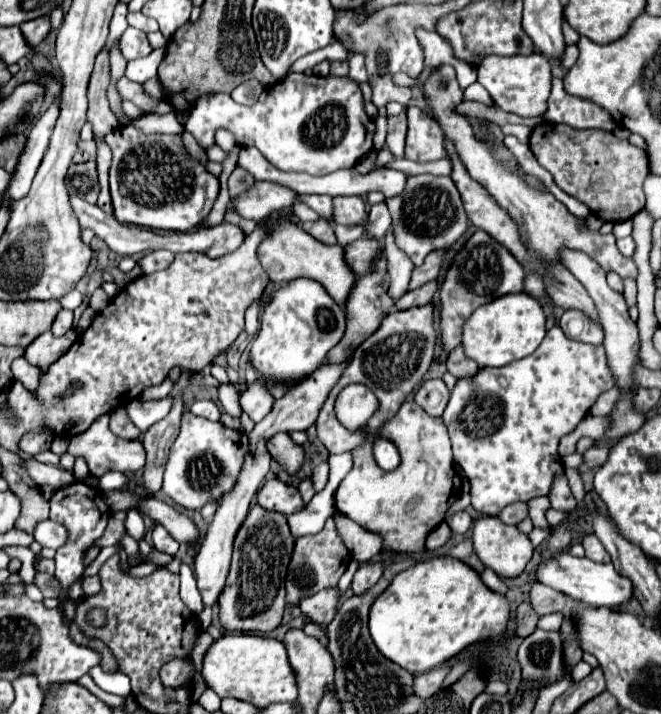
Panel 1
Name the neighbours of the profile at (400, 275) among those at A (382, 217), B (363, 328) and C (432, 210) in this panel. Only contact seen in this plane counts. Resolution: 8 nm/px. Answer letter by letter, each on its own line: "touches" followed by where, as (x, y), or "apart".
A: touches (385, 234)
B: touches (387, 278)
C: touches (401, 248)

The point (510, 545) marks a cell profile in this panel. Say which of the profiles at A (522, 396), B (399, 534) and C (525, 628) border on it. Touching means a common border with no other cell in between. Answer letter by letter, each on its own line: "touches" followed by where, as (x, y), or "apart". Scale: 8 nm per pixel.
A: touches (488, 515)
B: apart
C: apart

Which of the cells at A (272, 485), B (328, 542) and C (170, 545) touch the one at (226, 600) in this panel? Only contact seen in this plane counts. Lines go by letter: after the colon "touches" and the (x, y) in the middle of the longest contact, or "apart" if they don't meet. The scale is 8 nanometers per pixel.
A: touches (268, 509)
B: touches (287, 570)
C: apart

